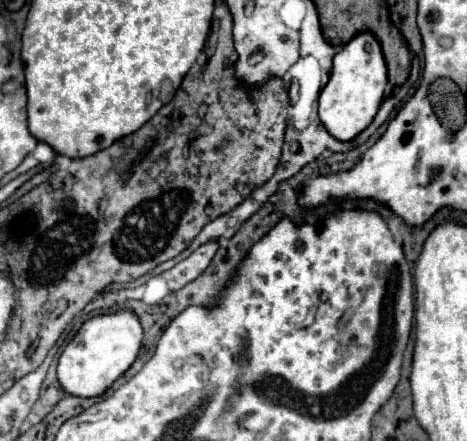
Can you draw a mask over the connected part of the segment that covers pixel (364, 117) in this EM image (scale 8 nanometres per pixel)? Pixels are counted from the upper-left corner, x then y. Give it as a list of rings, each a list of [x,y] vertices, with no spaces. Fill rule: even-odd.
[[[360,33],[350,43],[342,47],[334,55],[334,67],[330,73],[330,81],[320,93],[320,121],[326,131],[338,141],[352,141],[358,133],[362,133],[374,119],[380,103],[384,101],[386,89],[386,63],[380,51],[378,41],[372,33]]]

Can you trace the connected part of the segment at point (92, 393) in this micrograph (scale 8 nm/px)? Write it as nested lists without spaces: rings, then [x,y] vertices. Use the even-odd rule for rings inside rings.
[[[132,311],[98,315],[86,321],[58,359],[58,381],[74,397],[100,397],[134,363],[142,343],[142,327]]]

